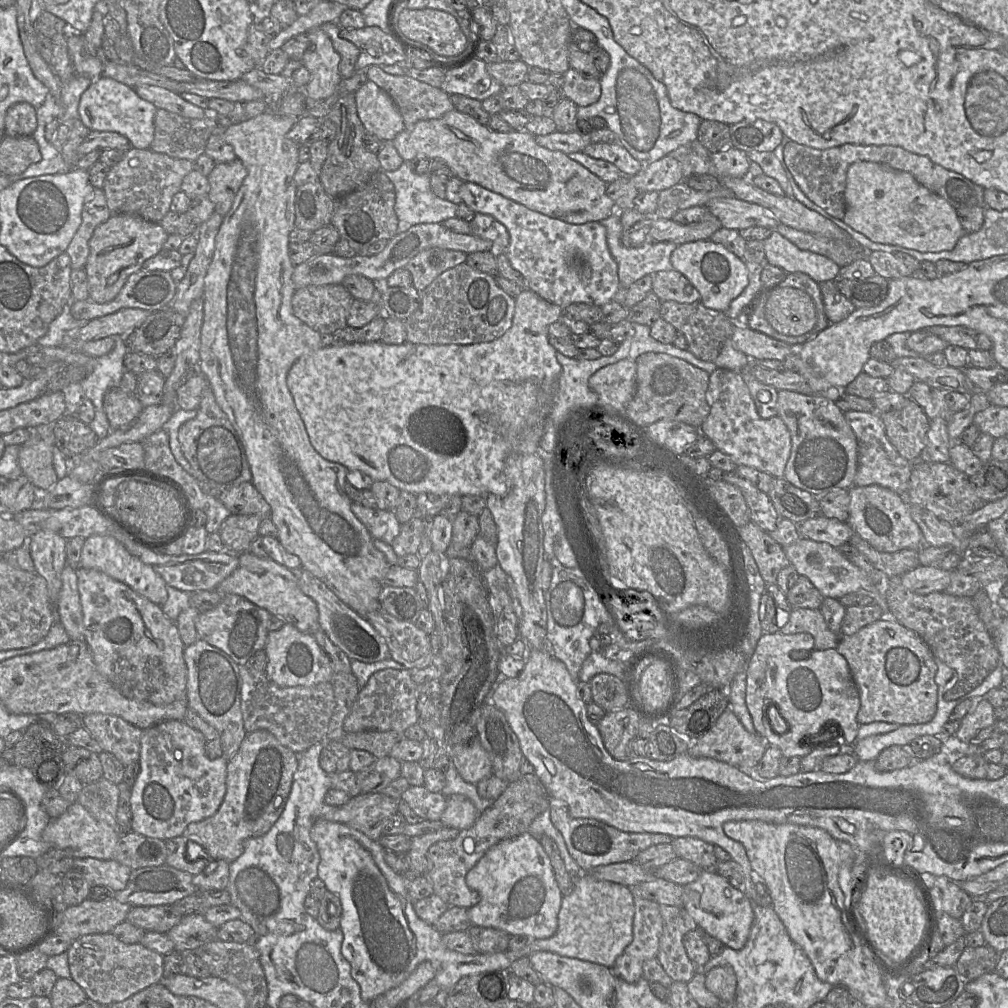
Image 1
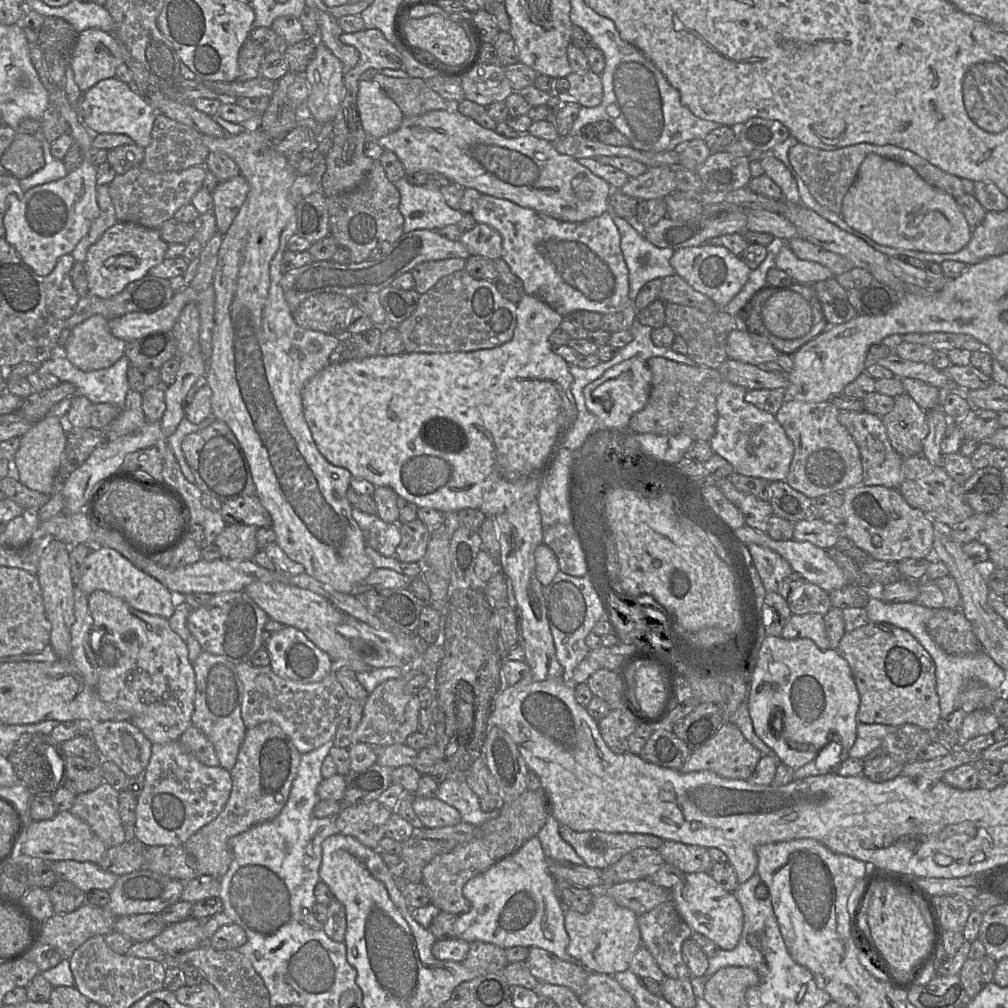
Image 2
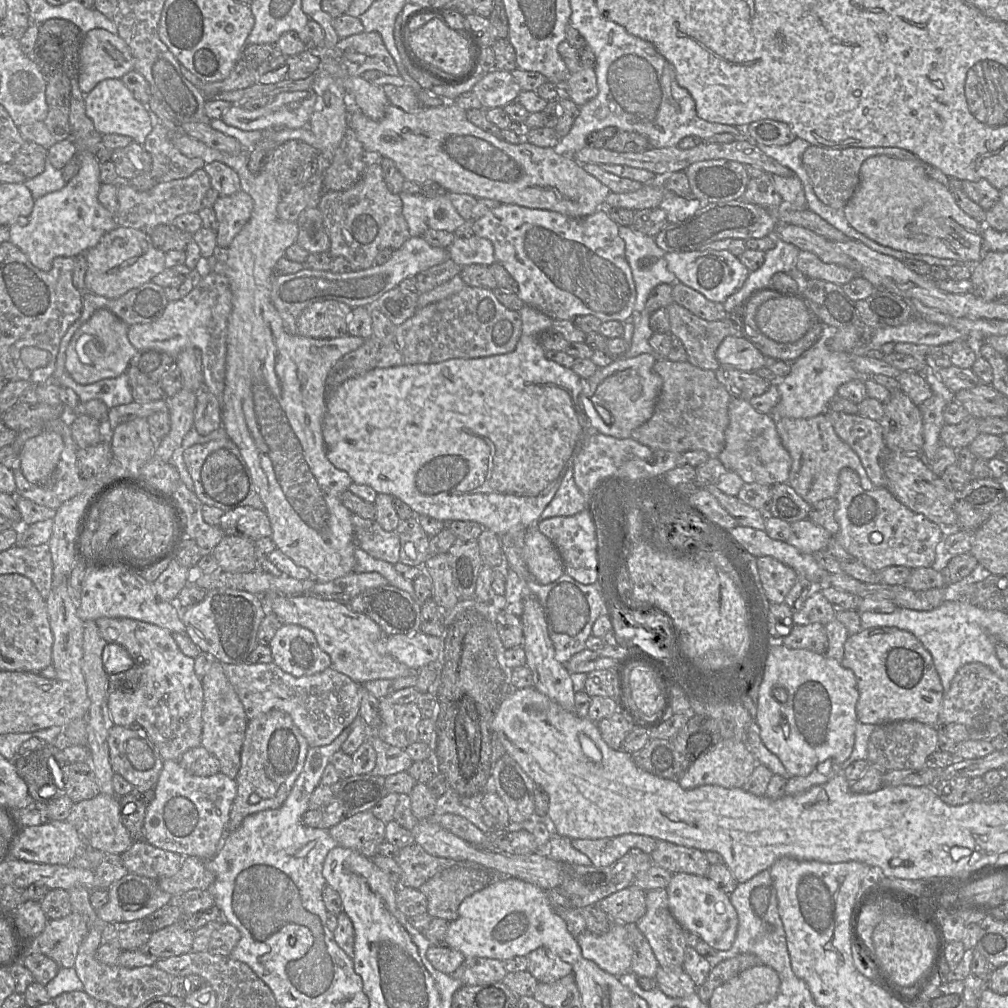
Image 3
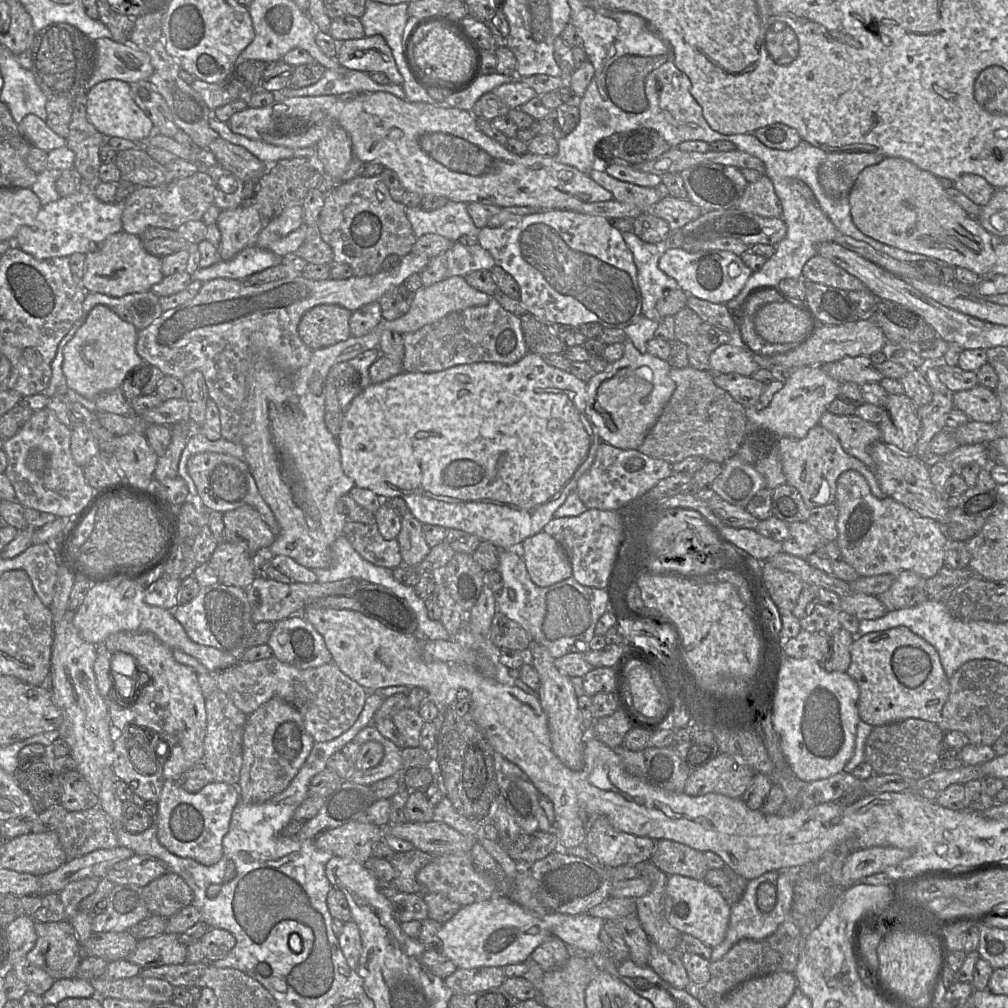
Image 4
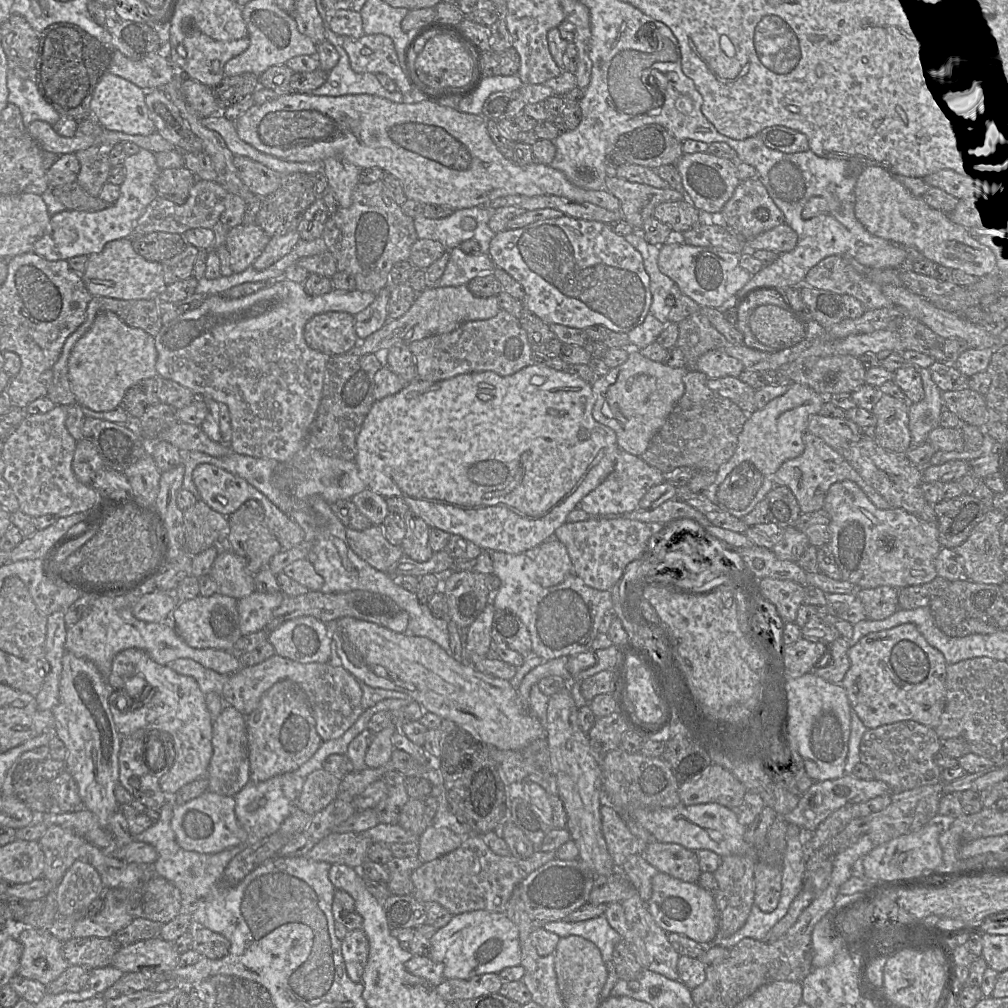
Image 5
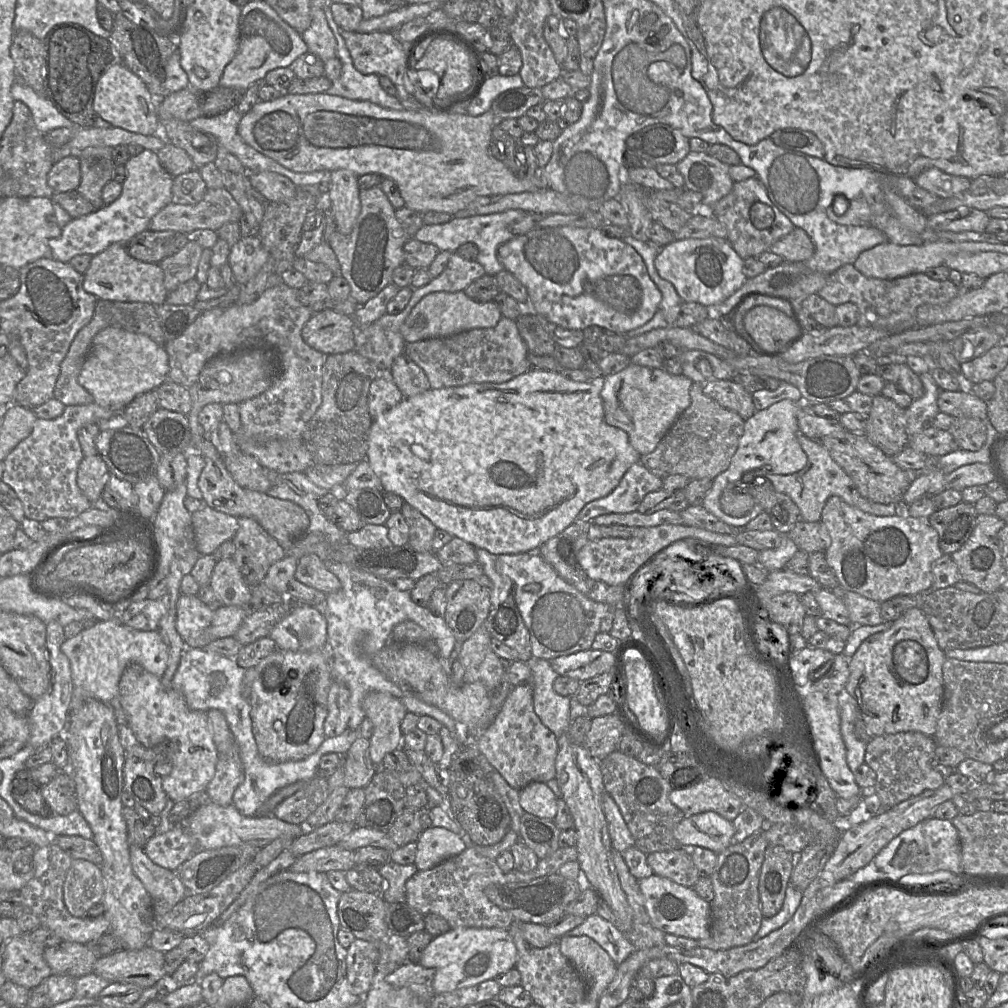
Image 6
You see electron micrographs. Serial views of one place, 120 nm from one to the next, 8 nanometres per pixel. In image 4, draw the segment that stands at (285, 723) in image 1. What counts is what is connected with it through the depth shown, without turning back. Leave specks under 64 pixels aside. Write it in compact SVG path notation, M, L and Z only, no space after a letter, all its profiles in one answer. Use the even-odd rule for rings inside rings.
M273 655L268 659L255 662L240 661L235 666L212 674L215 674L217 687L247 716L274 697L286 701L301 714L305 729L315 743L331 741L349 730L361 714L368 695L365 688L345 675L333 662L302 670L281 662Z

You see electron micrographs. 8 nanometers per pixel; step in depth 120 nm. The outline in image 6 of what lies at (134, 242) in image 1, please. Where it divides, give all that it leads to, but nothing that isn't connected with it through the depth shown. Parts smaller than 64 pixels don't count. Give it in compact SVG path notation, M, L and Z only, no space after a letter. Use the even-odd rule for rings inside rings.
M115 243L103 252L92 257L84 273L84 290L98 300L117 302L141 302L154 306L163 304L168 296L164 286L164 273L158 264L144 263L132 258L126 244Z

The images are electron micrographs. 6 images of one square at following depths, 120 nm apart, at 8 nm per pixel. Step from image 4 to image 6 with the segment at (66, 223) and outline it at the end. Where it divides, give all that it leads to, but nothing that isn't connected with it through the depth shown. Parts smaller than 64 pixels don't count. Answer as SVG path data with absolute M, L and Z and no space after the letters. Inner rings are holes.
M144 149L141 154L130 157L125 164L125 170L126 178L117 200L93 213L72 219L62 228L59 238L48 241L52 258L68 263L77 255L95 256L111 244L126 244L134 236L148 230L151 219L171 203L174 177L161 165L156 152Z

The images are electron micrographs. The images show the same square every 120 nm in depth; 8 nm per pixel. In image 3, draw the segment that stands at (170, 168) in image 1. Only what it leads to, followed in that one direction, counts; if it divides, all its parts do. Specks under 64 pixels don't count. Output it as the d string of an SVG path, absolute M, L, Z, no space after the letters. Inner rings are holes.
M204 168L196 170L187 178L160 183L147 191L135 190L123 181L118 181L115 184L118 199L117 225L144 232L150 232L158 225L173 224L180 215L198 213L202 208L203 197L212 188L210 178Z

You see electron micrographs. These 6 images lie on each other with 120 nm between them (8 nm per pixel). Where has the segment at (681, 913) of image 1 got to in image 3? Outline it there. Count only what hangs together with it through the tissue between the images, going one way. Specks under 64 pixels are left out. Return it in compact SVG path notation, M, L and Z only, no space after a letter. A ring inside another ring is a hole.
M666 888L646 892L646 912L635 924L649 942L660 967L683 968L686 930L669 909Z

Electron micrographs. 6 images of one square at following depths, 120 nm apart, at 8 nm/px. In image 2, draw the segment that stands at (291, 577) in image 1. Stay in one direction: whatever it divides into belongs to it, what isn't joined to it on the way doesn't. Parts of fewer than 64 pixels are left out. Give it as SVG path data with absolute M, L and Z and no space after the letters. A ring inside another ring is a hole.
M254 582L246 586L243 592L264 610L270 619L285 627L290 626L301 630L313 644L330 656L336 667L347 666L355 673L374 669L355 652L350 641L337 631L337 627L345 621L347 615L324 597L282 582Z

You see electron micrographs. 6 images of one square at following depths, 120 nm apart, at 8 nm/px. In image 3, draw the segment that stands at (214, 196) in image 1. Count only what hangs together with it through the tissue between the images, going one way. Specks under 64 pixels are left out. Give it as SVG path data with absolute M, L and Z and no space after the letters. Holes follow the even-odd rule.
M240 190L230 196L219 196L213 209L217 220L217 247L226 251L235 236L249 221L253 200L248 193Z

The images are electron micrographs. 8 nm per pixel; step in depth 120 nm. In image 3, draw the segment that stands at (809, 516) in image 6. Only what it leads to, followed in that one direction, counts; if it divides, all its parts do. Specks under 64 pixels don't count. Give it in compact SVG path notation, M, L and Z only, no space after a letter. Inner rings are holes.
M828 410L812 418L787 418L776 417L776 429L781 442L789 452L792 465L788 476L788 484L809 504L814 504L820 500L835 497L838 488L838 476L843 468L853 469L860 477L860 484L865 490L875 488L869 479L858 455L845 443L835 432L834 427L828 417Z

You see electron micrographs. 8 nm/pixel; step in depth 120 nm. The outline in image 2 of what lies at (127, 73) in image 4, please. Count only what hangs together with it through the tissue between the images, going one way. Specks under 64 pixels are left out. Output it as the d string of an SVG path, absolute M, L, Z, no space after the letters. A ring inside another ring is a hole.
M97 28L78 34L69 58L74 80L82 92L101 80L113 78L117 67L124 63L120 42L112 33Z

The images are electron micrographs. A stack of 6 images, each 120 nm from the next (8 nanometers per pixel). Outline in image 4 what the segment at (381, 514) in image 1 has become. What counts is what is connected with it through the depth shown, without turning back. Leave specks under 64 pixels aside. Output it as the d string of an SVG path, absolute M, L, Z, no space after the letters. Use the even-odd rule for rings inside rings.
M347 521L343 535L348 538L356 552L368 562L391 571L403 565L397 539L385 540L376 523Z

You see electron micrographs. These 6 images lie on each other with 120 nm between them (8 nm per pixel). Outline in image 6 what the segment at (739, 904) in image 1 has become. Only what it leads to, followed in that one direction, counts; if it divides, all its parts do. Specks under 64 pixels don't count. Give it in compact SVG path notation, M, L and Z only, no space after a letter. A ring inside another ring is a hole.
M655 874L640 879L638 883L644 897L646 911L655 928L664 933L692 938L697 941L710 936L710 902L702 899L693 888Z

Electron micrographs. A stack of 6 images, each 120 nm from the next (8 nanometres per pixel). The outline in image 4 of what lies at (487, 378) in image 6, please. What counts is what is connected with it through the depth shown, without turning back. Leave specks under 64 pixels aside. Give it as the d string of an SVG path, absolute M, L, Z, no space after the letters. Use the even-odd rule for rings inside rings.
M492 297L485 306L451 312L402 337L405 350L402 362L404 372L438 372L456 365L479 362L512 365L529 352L520 317L506 311Z

